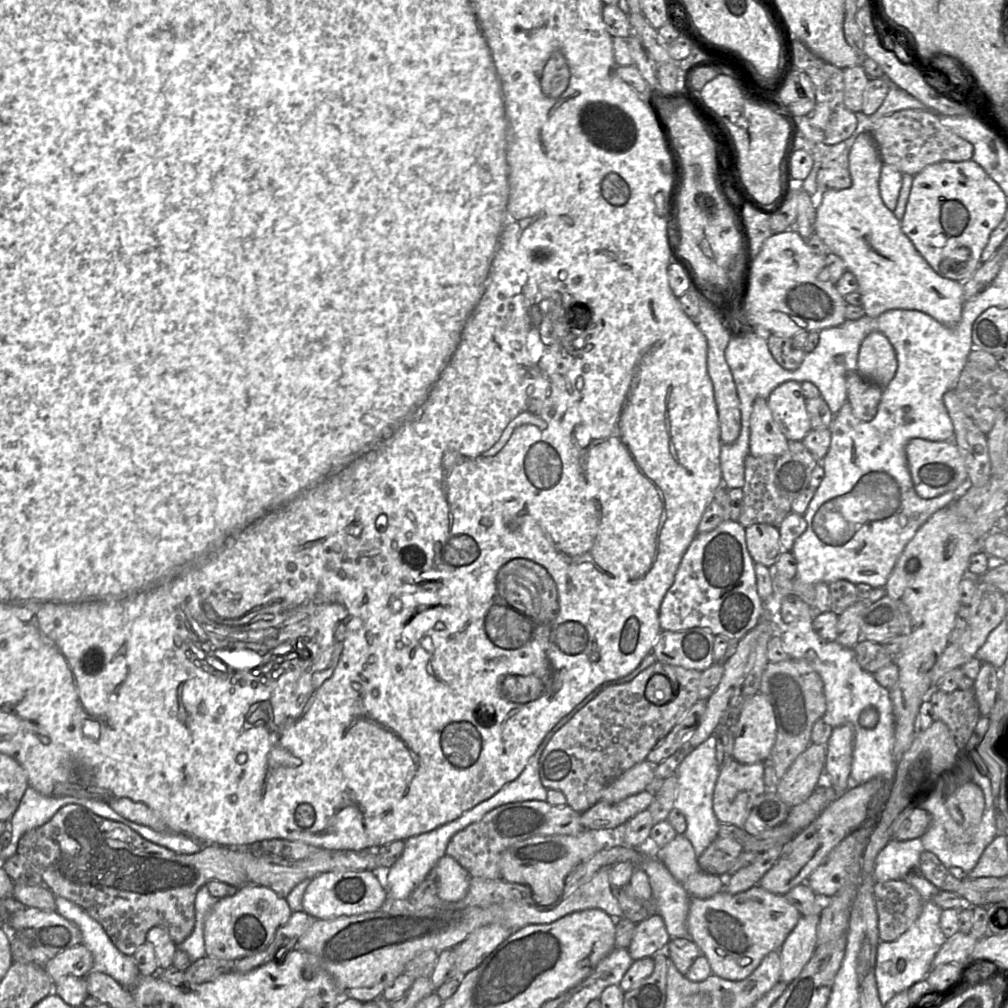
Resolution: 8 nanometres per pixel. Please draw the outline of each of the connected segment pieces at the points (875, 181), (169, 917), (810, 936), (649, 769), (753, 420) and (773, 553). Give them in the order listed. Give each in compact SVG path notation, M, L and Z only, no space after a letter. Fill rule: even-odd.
M870 133L854 135L849 153L852 184L847 189L827 190L817 197L815 234L823 240L831 253L842 258L847 270L856 276L859 285L857 292L862 295L863 309L867 316L878 317L894 309L918 310L945 326L956 326L961 320L965 303L963 284L937 274L904 234L900 221L894 216L893 211L886 207L880 196L879 180L883 165L873 136Z
M67 804L62 806L49 821L24 833L19 839L16 854L31 864L31 866L41 875L44 886L49 888L56 897L60 896L66 898L67 900L80 906L92 918L102 925L105 932L118 950L128 956L132 956L137 949L146 942L146 934L148 930L154 926L161 926L165 928L176 945L183 942L191 934L194 928L194 903L196 893L198 889L203 885L206 885L207 882L217 880L237 888L248 884L247 876L243 870L243 849L245 848L204 845L203 848L195 854L176 853L144 839L138 833L120 822L98 816L83 806L77 804Z
M803 915L779 949L780 980L790 984L803 970L817 947L819 915Z
M647 760L637 763L603 791L601 800L616 803L631 795L650 790L655 779L656 765Z
M756 398L750 416L750 454L779 457L787 448L788 440L773 419L767 399Z
M753 524L745 528L746 545L755 563L772 567L782 551L779 528Z

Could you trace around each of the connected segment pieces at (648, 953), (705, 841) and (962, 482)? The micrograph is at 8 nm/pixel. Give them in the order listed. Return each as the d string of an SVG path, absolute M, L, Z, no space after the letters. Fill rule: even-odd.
M654 914L636 924L627 950L634 961L651 958L660 952L664 952L670 940L663 918Z
M709 736L681 762L676 770L677 792L674 808L685 816L687 827L684 836L690 841L697 858L719 836L719 824L713 811L713 794L719 776L716 758L716 737Z
M914 438L908 442L905 451L915 491L921 498L931 499L949 491L962 491L968 484L965 461L954 441Z

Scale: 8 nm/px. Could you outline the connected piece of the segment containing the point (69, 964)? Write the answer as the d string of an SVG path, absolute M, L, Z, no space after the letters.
M80 943L50 958L44 969L53 983L56 983L68 975L85 977L93 970L93 965L92 953Z

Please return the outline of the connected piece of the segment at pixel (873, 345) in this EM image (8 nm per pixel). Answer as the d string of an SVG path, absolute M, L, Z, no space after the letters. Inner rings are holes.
M878 331L871 332L859 349L858 374L885 389L895 376L897 367L896 352L888 338Z

